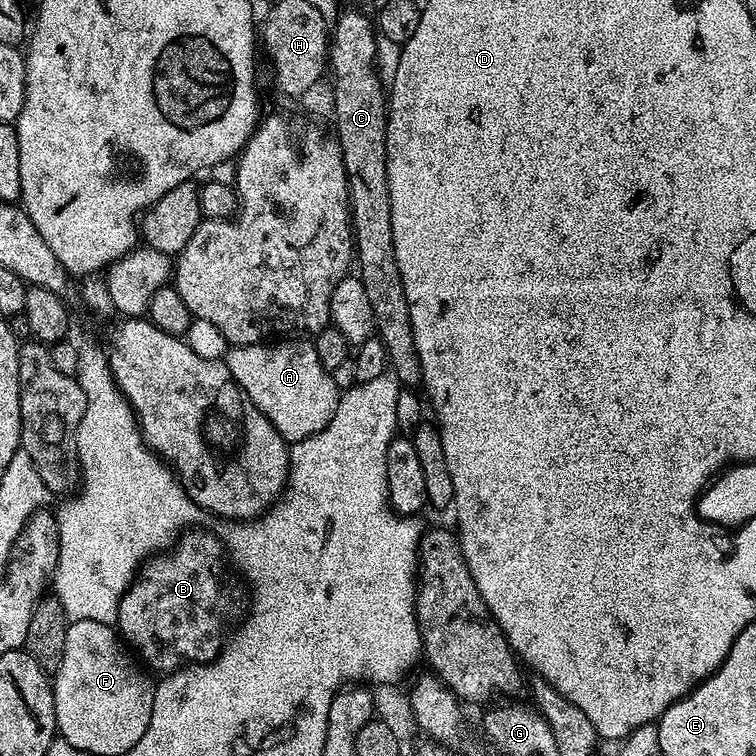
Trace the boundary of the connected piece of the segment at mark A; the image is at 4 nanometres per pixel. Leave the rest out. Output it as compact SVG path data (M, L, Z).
M284 338L279 342L237 344L227 349L229 352L226 355L226 363L236 385L246 394L246 398L250 398L250 402L254 402L254 406L258 406L258 410L262 410L262 414L266 414L274 430L278 430L278 434L282 434L282 438L289 442L305 440L321 432L330 422L330 418L334 418L341 393L332 373L319 361L315 343L308 338L292 339L296 338Z

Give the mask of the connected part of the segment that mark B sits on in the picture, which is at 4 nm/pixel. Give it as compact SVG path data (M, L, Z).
M188 530L181 535L180 539L172 545L171 548L145 559L140 565L136 579L132 581L131 586L126 589L124 596L120 600L120 605L116 611L115 627L118 629L119 635L134 649L135 655L139 657L145 665L149 664L152 668L157 668L160 674L174 672L178 668L185 667L190 664L206 664L216 659L220 655L221 648L226 643L226 632L224 636L224 560L226 564L226 553L223 544L220 543L219 535L208 532L196 532L200 530Z

